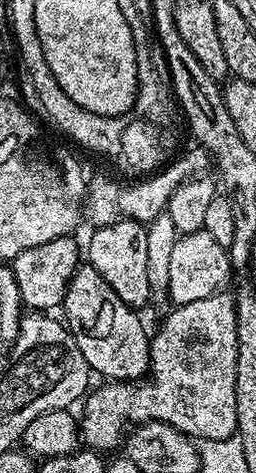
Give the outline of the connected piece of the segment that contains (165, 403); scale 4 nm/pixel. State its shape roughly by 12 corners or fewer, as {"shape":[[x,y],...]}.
{"shape":[[232,293],[172,309],[146,377],[88,391],[88,449],[143,422],[236,435]]}

